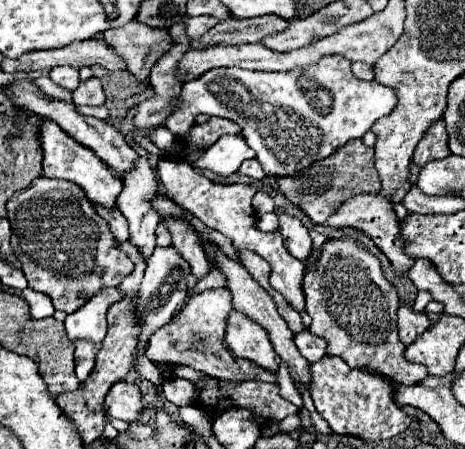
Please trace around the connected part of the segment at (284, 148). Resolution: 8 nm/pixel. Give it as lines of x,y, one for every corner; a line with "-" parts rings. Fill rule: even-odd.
327,55
317,65
309,69
295,69
287,73
265,73
265,71
245,71
238,67
217,67
215,71
207,71
207,75
201,75
199,79
193,79
191,83
183,83
179,97
171,101
171,113
165,119
165,127
175,135
185,139
195,125
197,115
221,115
231,121
237,121
243,127
243,135
223,135
217,139
211,147
201,149
195,145
187,147
187,161
195,161
195,167
209,169
217,175
231,175
239,169
239,165
245,159
255,157
261,161
265,173
269,177
287,177
297,175
301,169
307,169
309,165
333,155
337,149
341,149
347,141
363,137
371,125
381,117
391,113
391,109
397,105
397,95
393,87
379,85
379,81
361,81
351,73
351,61
341,55

